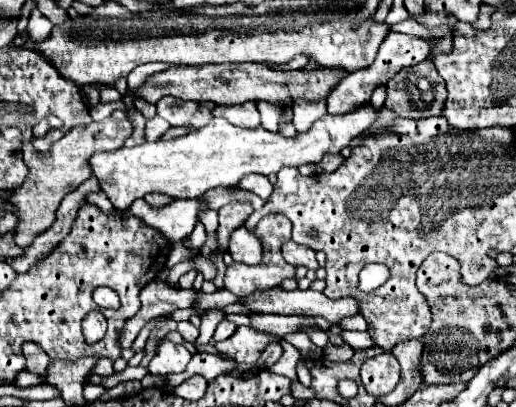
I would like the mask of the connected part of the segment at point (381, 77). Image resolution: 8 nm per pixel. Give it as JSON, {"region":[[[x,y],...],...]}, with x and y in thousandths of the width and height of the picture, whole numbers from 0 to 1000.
{"region":[[[754,79],[754,88],[742,98],[742,108],[734,113],[734,128],[727,138],[727,152],[711,167],[688,172],[680,182],[672,182],[653,211],[649,221],[634,236],[634,270],[641,280],[669,280],[684,265],[692,265],[700,251],[711,251],[719,241],[719,226],[734,211],[734,206],[750,206],[754,192],[762,192],[777,167],[789,162],[804,162],[812,152],[820,152],[835,123],[839,123],[843,103],[812,93],[812,88],[789,88],[789,84],[773,84],[773,79]]]}

